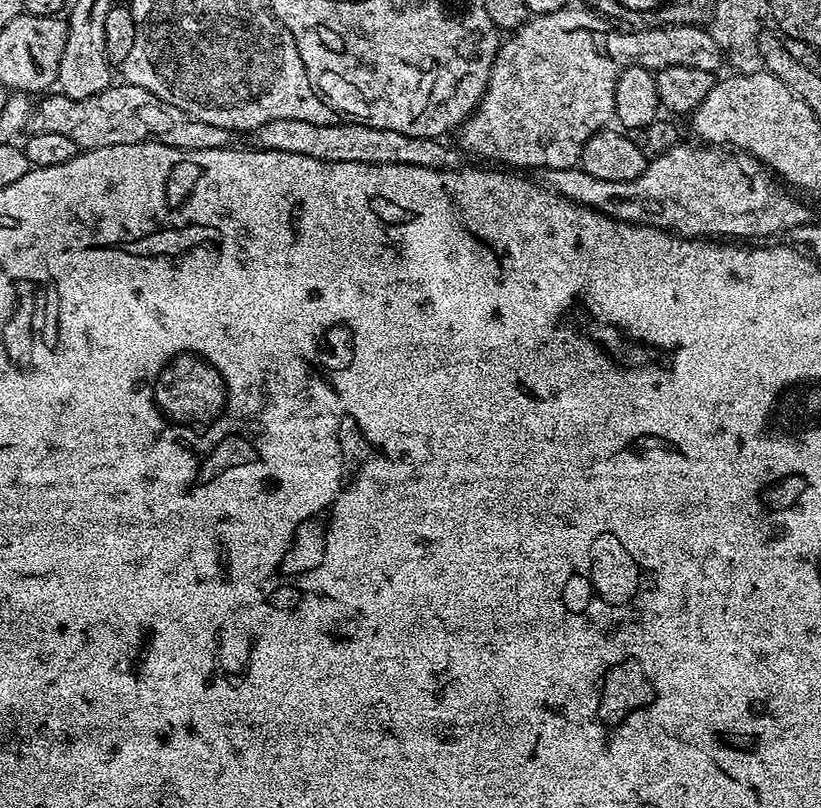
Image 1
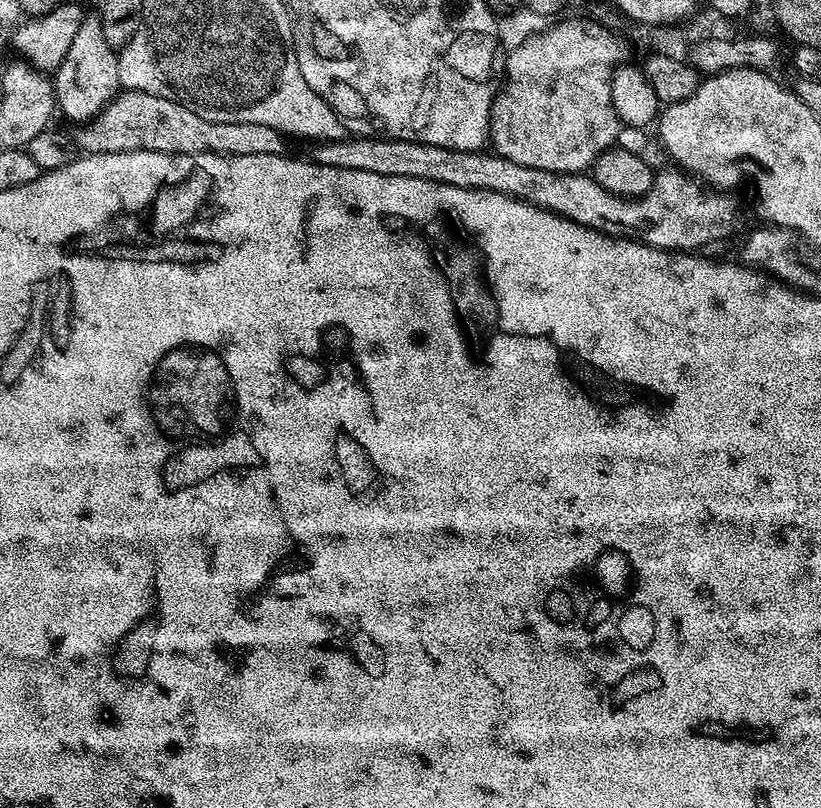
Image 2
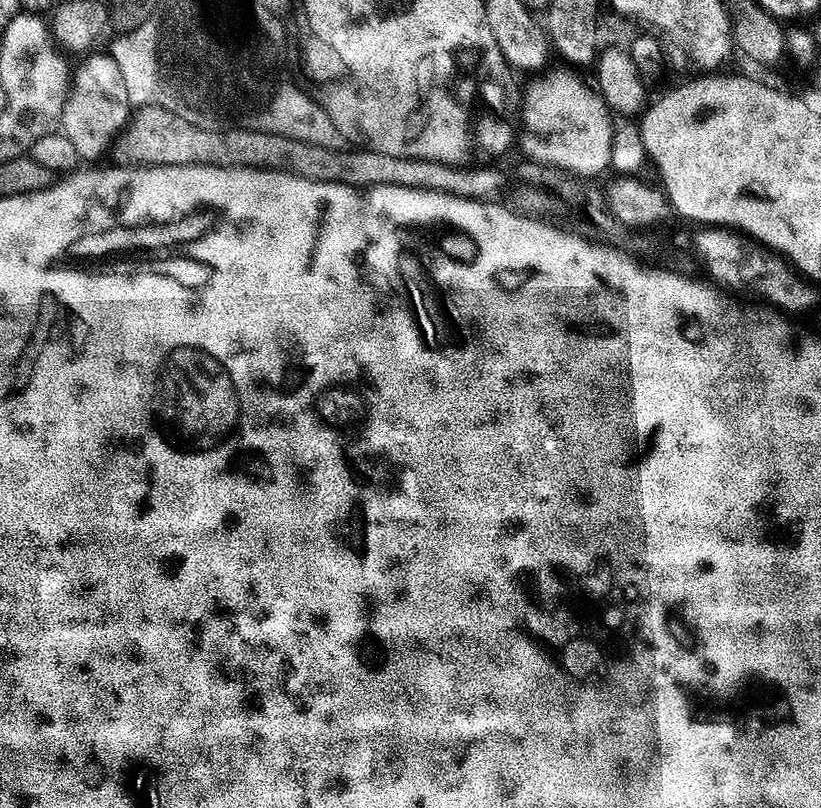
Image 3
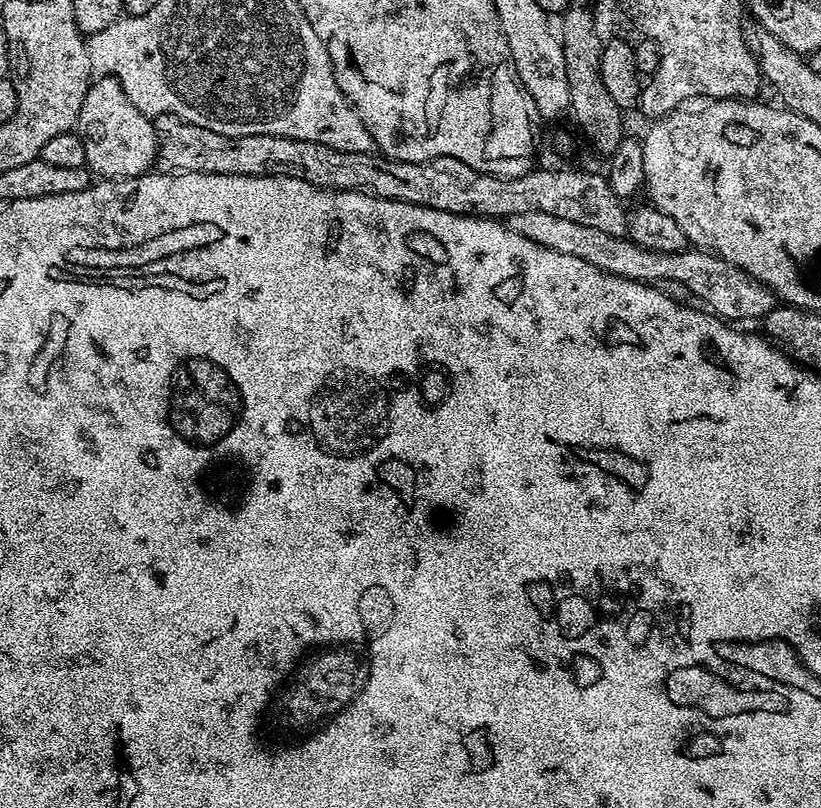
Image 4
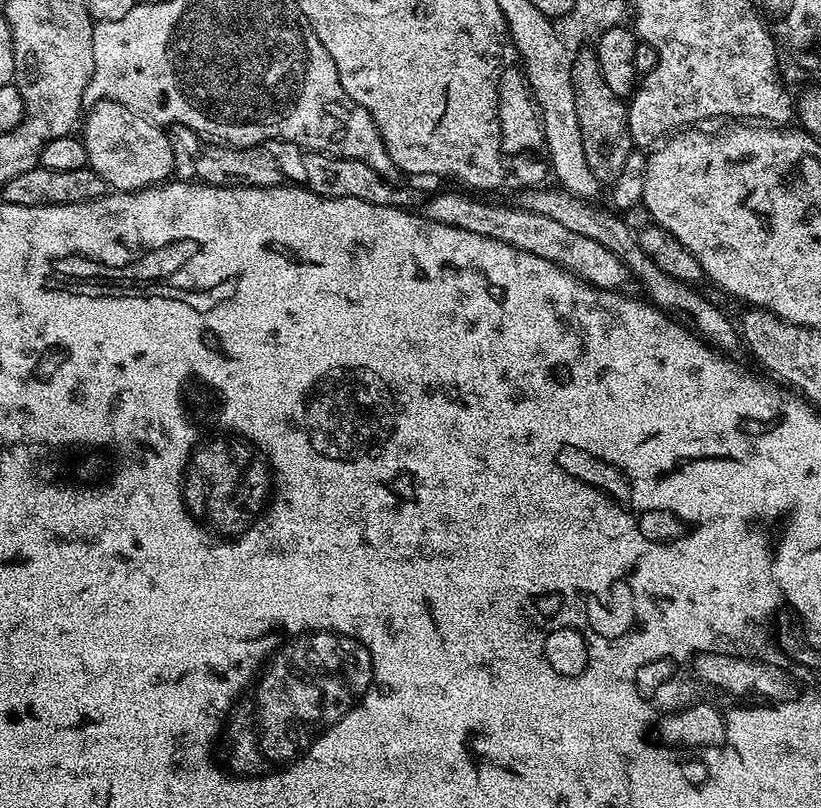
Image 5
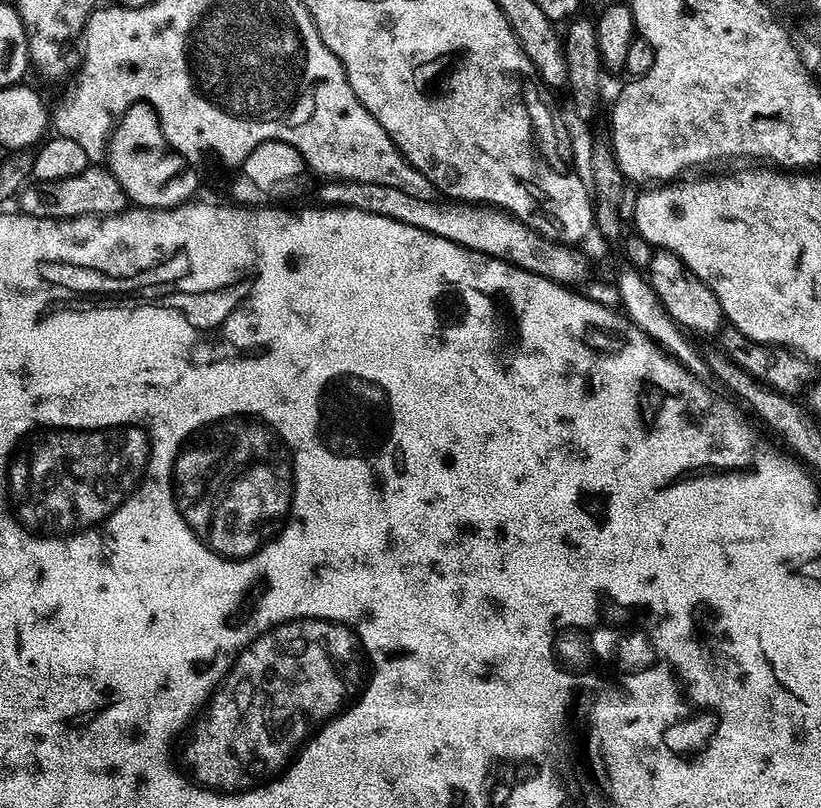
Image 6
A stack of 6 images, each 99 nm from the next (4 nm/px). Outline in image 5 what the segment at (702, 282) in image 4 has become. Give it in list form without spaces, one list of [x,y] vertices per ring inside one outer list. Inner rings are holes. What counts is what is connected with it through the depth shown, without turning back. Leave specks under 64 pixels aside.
[[[442,192],[430,197],[422,208],[422,215],[428,220],[442,222],[446,226],[458,226],[462,230],[506,242],[538,258],[546,258],[546,262],[554,262],[559,268],[565,268],[567,272],[572,272],[579,280],[585,280],[595,288],[620,290],[630,280],[627,265],[617,253],[606,250],[602,242],[594,242],[594,238],[586,238],[586,234],[574,234],[574,230],[554,222],[554,218],[542,218],[542,214],[534,214],[519,206],[507,208],[504,204],[483,204],[472,197],[475,195],[460,192]]]

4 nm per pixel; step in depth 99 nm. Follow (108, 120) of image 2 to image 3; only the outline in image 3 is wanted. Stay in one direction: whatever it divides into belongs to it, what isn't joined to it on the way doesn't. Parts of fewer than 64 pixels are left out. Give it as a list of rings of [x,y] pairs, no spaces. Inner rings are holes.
[[[146,104],[137,107],[131,113],[130,119],[117,133],[112,142],[110,156],[120,166],[147,166],[160,164],[162,166],[178,166],[179,164],[213,164],[219,168],[275,168],[285,172],[294,172],[297,176],[308,176],[311,180],[333,180],[339,184],[355,184],[357,186],[371,186],[373,184],[407,184],[414,188],[425,188],[435,192],[453,192],[455,196],[465,196],[471,200],[492,198],[500,188],[500,176],[492,166],[453,166],[439,164],[437,160],[411,160],[401,156],[382,154],[375,150],[368,152],[348,152],[323,148],[306,142],[291,140],[273,132],[259,132],[249,128],[235,126],[227,130],[214,128],[199,128],[194,122],[186,122],[178,114],[166,110],[162,106]]]

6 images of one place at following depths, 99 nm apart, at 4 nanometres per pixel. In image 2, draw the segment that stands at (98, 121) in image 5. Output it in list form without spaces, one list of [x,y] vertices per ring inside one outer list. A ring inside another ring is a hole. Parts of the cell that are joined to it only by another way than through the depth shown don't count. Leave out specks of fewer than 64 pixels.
[[[85,15],[84,22],[66,58],[54,72],[56,103],[61,113],[65,112],[72,120],[88,122],[97,117],[121,91],[120,57],[117,49],[106,42],[102,34],[102,22],[99,15]]]

